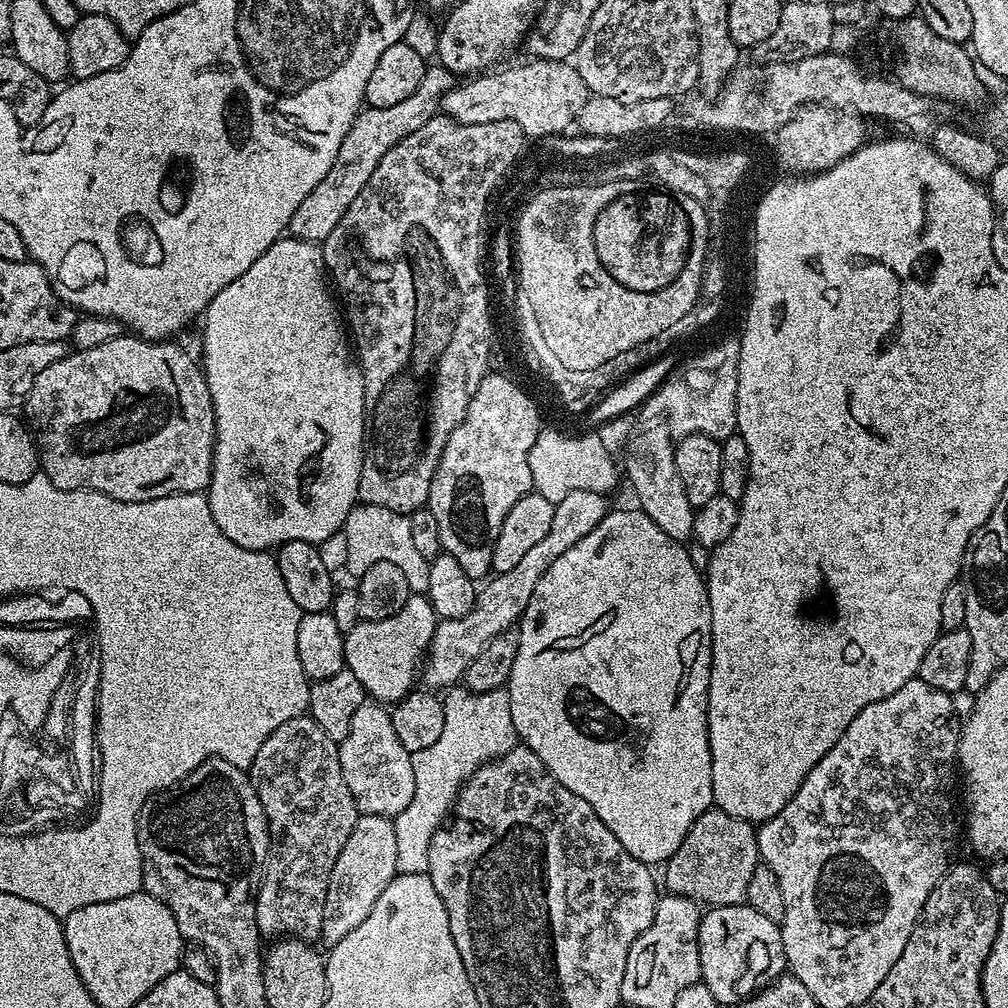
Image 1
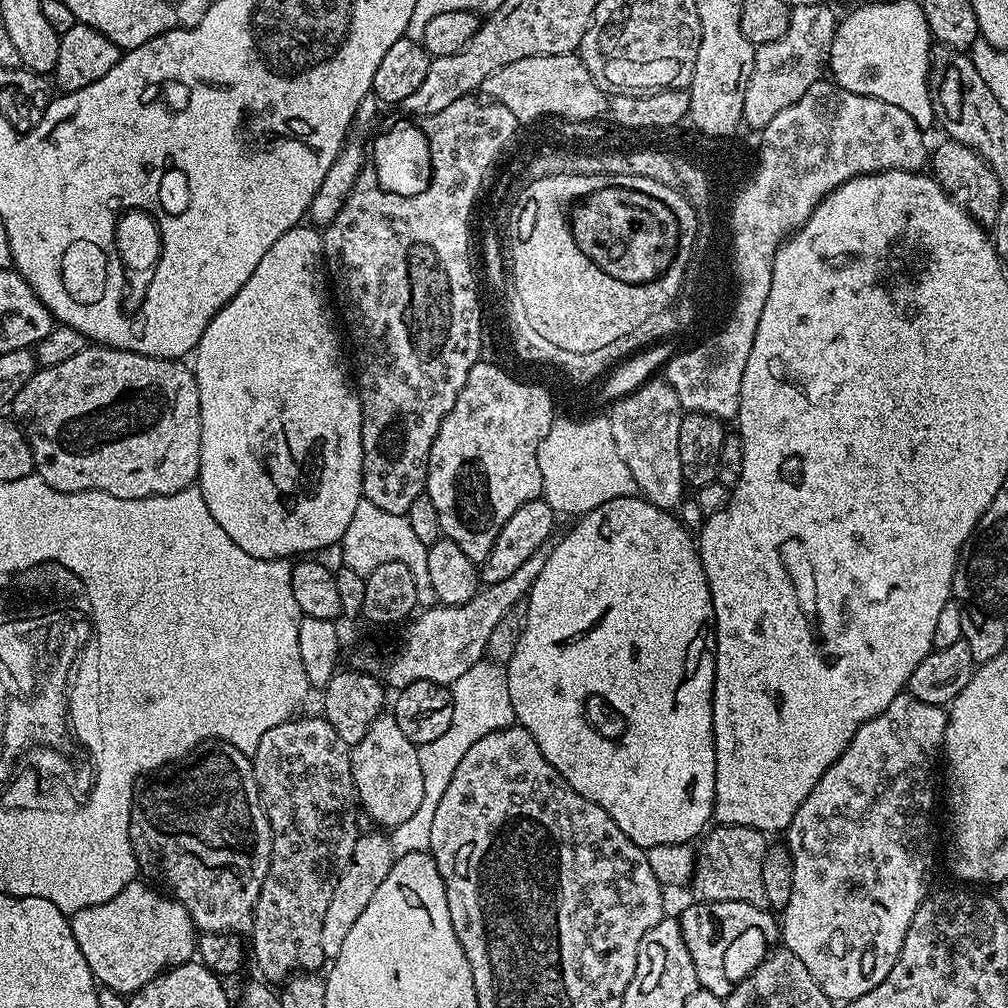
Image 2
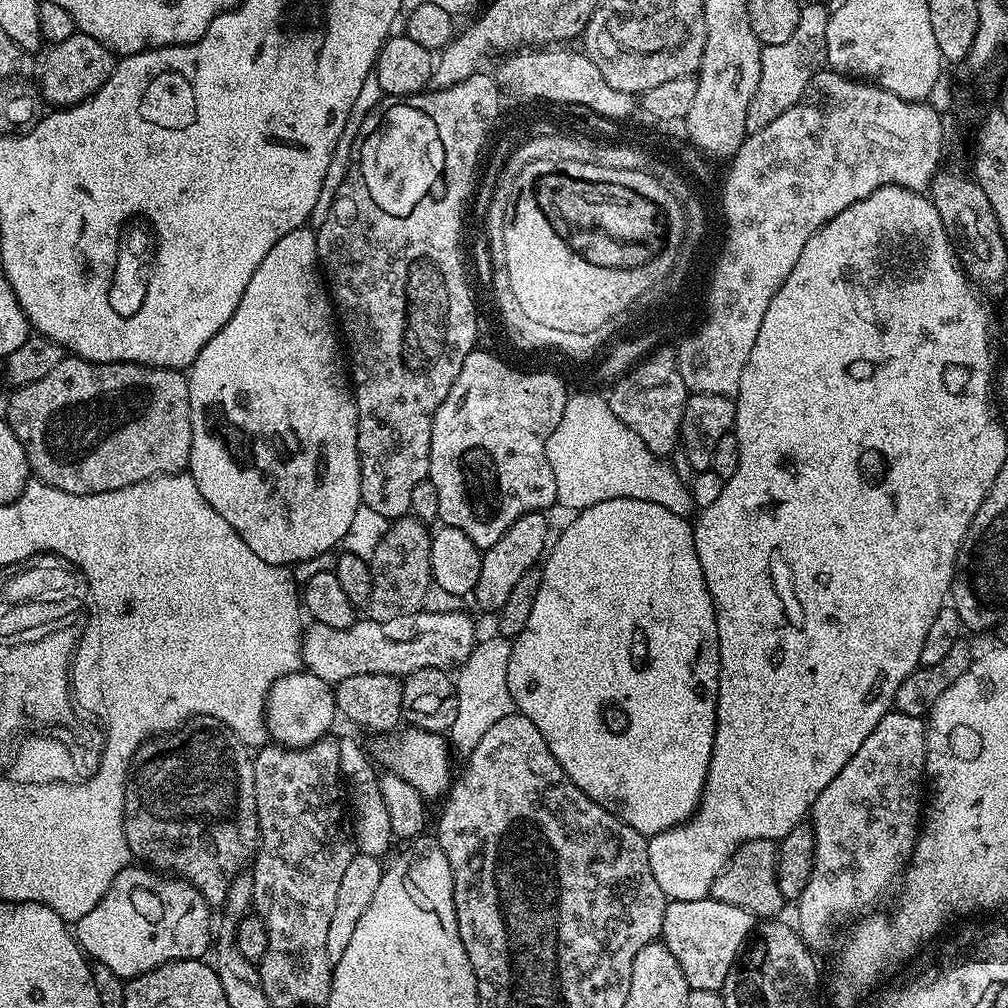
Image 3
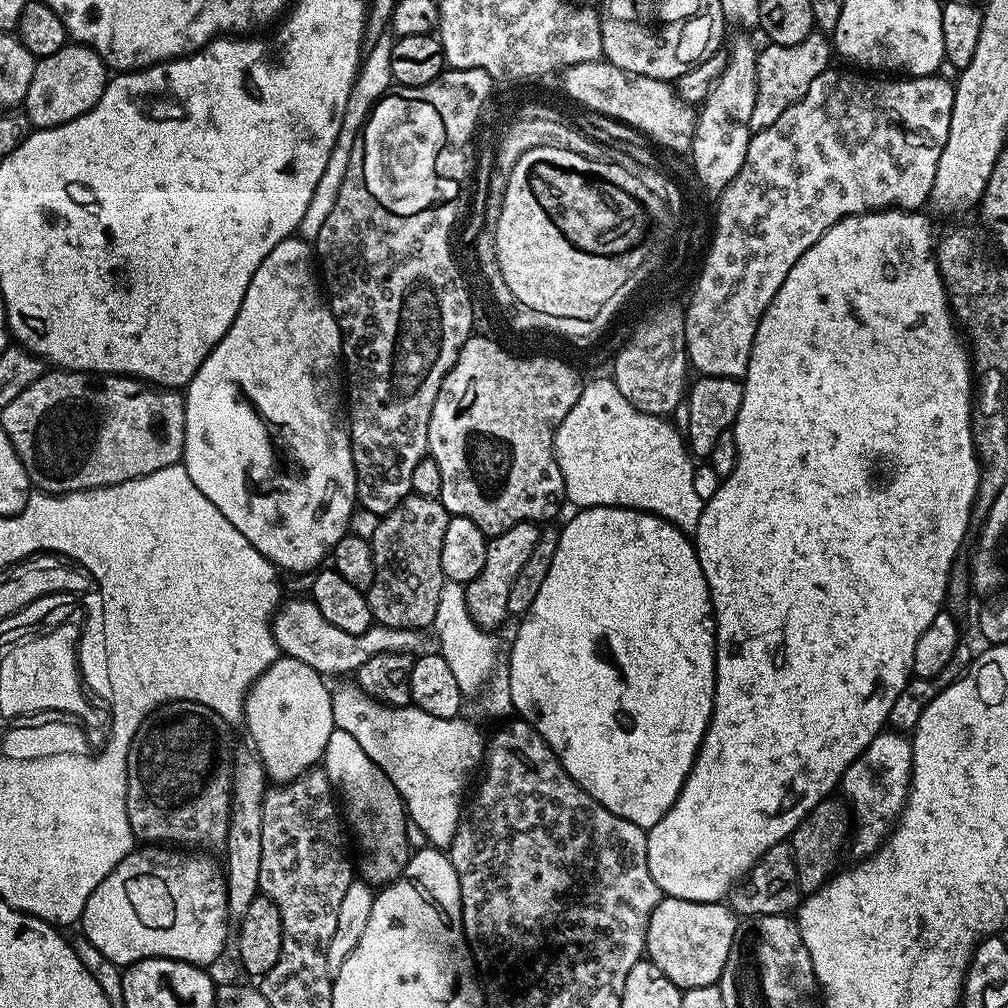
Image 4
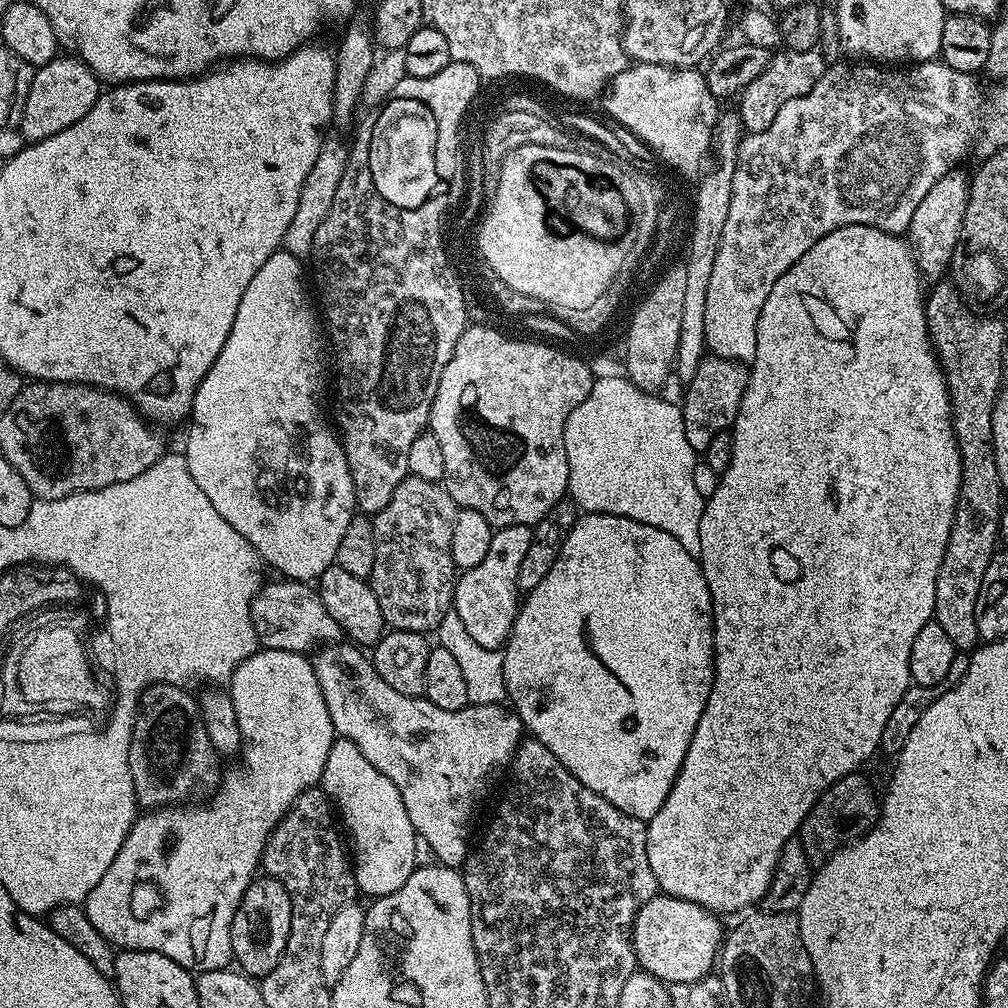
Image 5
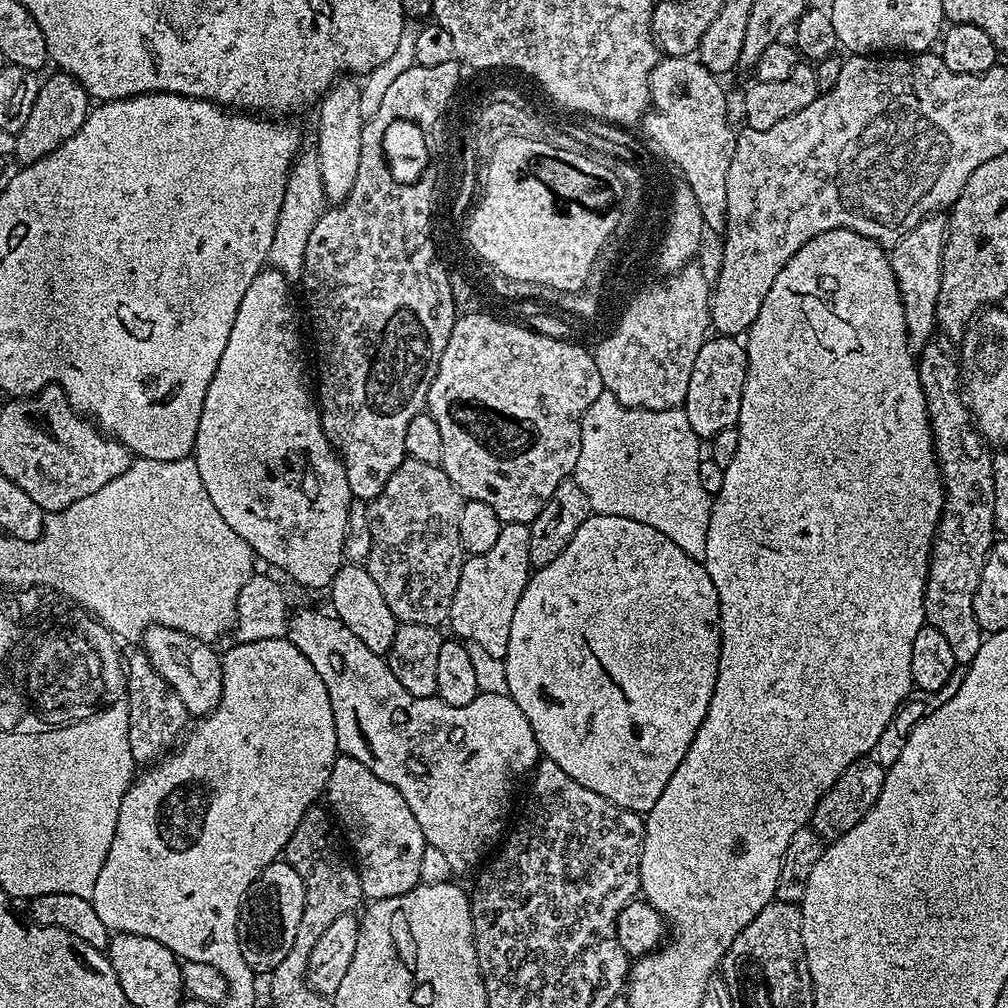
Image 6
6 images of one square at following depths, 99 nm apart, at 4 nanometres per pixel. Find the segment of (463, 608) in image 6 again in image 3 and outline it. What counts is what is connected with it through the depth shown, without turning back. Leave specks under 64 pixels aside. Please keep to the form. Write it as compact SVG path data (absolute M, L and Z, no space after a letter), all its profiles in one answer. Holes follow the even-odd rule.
M531 512L518 518L518 522L514 522L514 526L510 526L510 530L506 530L506 534L502 534L502 538L494 542L494 546L483 549L482 571L478 573L478 586L474 593L474 601L476 600L478 607L495 613L506 606L506 598L510 598L515 584L522 579L522 574L541 563L550 544L546 517L544 512Z

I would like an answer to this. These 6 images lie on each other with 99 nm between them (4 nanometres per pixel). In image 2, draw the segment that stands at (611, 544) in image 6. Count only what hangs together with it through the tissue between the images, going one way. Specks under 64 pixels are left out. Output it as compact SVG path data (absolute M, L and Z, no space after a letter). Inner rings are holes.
M635 495L614 498L579 517L573 523L576 525L560 541L557 539L551 545L546 566L542 566L542 574L538 574L526 597L528 613L522 638L518 638L518 646L506 662L510 702L514 702L516 724L530 733L534 742L538 742L538 750L542 750L546 762L550 762L550 766L562 774L573 790L582 794L582 798L602 806L602 810L606 810L606 814L618 822L618 830L622 830L630 842L645 850L654 846L687 845L692 842L688 840L695 841L709 827L708 819L711 821L716 811L716 747L712 717L716 677L716 615L697 541L693 533L691 536L672 516L675 515L669 509L654 506Z

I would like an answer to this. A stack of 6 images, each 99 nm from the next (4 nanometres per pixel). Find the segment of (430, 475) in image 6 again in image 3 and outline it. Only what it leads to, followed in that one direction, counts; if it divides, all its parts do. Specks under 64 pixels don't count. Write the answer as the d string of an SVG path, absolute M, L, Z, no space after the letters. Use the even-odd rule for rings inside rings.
M409 514L393 520L384 537L378 542L371 558L372 589L370 602L366 605L366 616L385 624L394 618L413 616L424 607L428 589L433 587L430 570L430 546L432 532L425 521Z

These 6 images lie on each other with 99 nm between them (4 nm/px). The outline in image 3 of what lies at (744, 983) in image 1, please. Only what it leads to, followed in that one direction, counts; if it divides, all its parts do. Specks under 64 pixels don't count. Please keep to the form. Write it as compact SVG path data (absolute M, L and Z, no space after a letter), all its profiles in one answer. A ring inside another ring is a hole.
M705 898L671 901L662 918L660 936L670 954L674 954L689 989L720 992L728 977L733 975L738 957L753 932L754 917L749 912L738 906L730 906L730 902Z

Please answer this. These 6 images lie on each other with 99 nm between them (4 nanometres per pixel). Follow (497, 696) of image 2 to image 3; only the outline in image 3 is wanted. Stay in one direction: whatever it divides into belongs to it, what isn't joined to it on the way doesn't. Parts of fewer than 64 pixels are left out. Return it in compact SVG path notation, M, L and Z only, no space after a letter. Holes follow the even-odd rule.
M492 634L489 640L481 639L473 648L470 658L460 665L455 677L458 714L450 730L450 740L461 754L482 742L482 734L502 718L513 715L514 705L508 689L508 663L512 653L512 640Z

